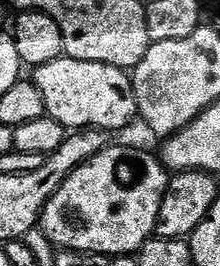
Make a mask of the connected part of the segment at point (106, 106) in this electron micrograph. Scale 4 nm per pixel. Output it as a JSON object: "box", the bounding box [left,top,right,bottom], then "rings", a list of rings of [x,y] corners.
{"box":[33,57,137,131],"rings":[[[66,57],[34,68],[33,81],[45,97],[47,115],[68,129],[119,131],[137,119],[137,101],[131,75],[124,68],[77,61]]]}

